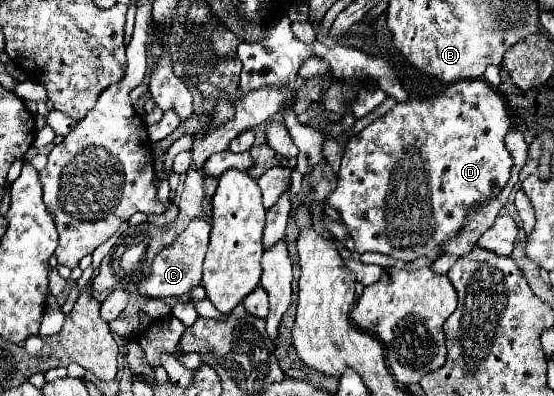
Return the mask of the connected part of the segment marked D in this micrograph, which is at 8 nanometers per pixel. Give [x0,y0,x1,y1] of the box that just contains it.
[329,80,513,262]

